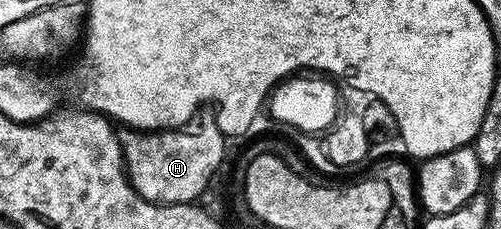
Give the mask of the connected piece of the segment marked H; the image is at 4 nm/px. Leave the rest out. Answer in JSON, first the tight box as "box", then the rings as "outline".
{"box":[119,119,225,205],"outline":[[[195,119],[186,127],[177,129],[142,129],[124,128],[119,133],[119,143],[123,147],[123,166],[127,169],[127,177],[131,186],[145,199],[158,205],[190,205],[198,202],[206,185],[216,176],[219,164],[223,161],[223,141],[225,134],[219,130],[214,120],[199,121]]]}

